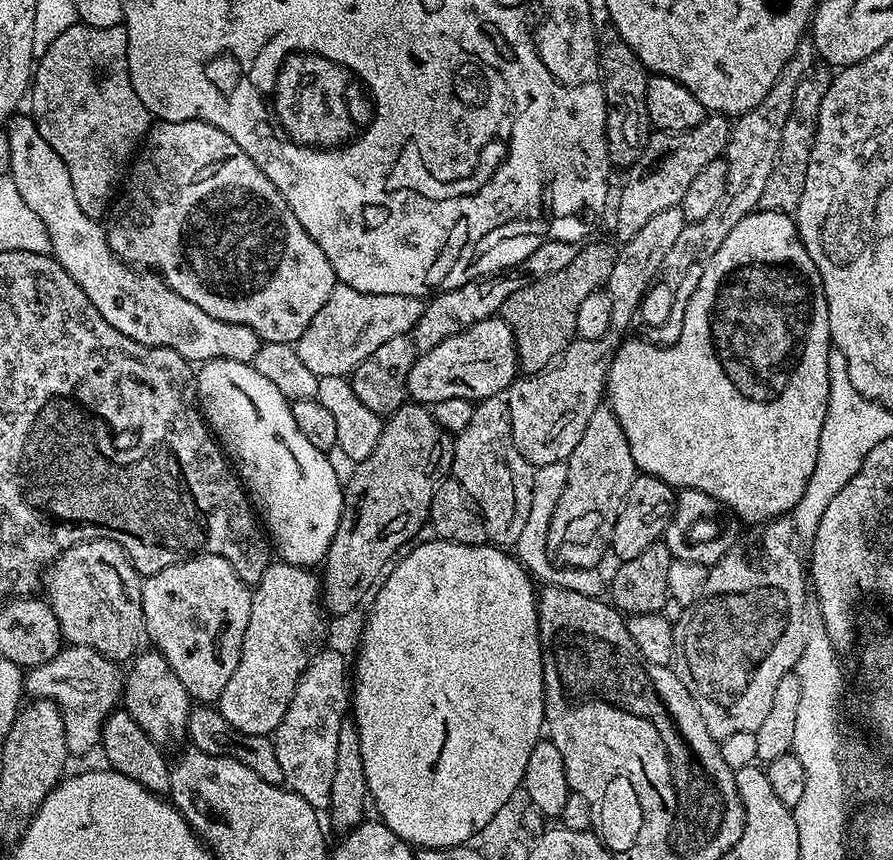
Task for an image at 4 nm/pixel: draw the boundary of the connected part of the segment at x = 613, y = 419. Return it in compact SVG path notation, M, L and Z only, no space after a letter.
M601 406L590 414L590 422L586 422L586 430L566 463L566 486L554 506L546 533L548 548L557 565L594 568L604 555L609 555L614 522L618 522L620 507L638 475L630 442L626 442L626 434L611 407Z

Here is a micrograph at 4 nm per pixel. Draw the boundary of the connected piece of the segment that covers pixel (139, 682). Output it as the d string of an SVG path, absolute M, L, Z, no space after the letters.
M149 649L137 653L131 661L130 676L125 677L122 688L122 706L142 726L142 730L146 730L146 734L150 734L150 738L155 744L168 746L171 740L176 740L179 736L183 737L187 733L192 699L182 682L179 682L178 676L174 674L164 656L157 649Z

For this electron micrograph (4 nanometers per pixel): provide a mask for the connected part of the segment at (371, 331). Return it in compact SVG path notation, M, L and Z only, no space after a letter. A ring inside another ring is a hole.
M337 283L334 290L330 290L330 298L326 298L326 306L314 314L314 322L306 326L302 338L295 342L295 350L298 358L302 358L302 366L313 372L315 376L348 376L356 367L382 342L390 342L390 338L398 338L398 334L409 332L418 322L418 318L424 313L425 301L418 296L406 294L366 294L362 290L354 290L354 286L346 286Z

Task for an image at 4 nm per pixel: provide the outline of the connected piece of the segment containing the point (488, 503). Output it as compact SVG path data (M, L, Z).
M503 395L479 401L473 407L472 417L466 425L466 430L455 433L451 475L464 487L468 499L484 519L489 541L496 546L514 546L518 542L518 534L522 534L522 529L526 527L526 518L530 515L530 498L534 498L534 466L526 462L526 458L518 454L518 446L514 446L510 410Z

